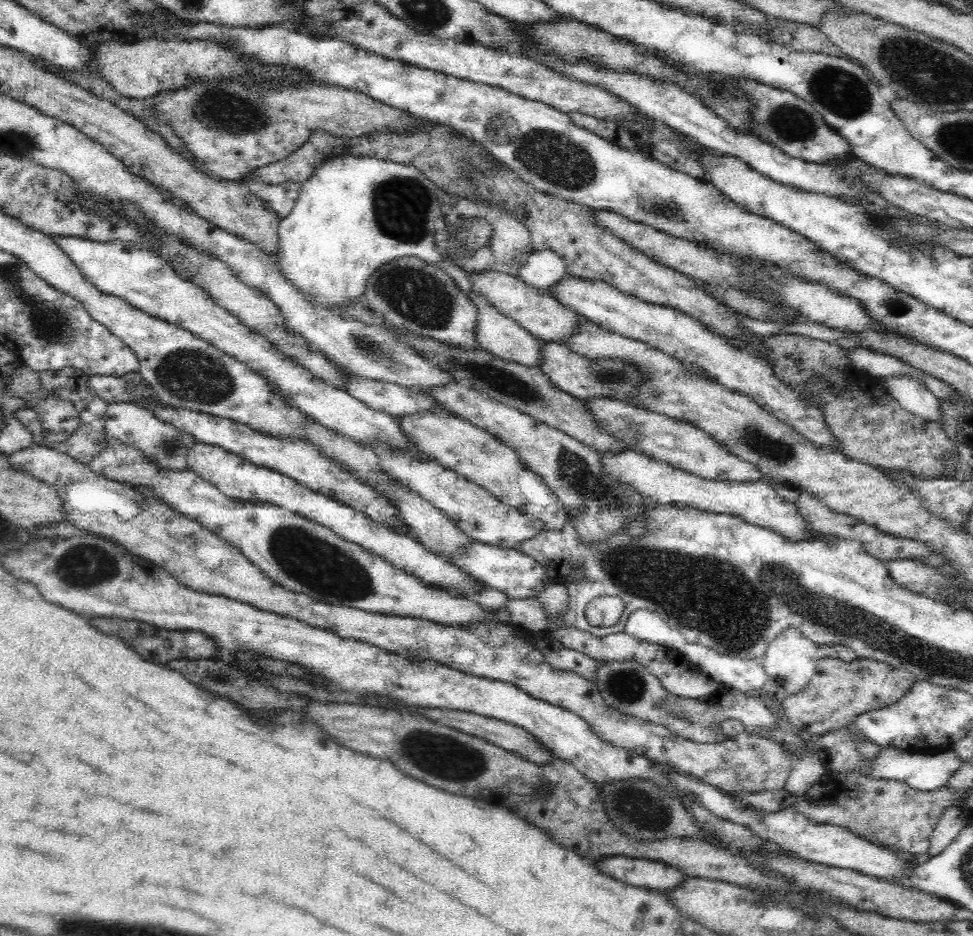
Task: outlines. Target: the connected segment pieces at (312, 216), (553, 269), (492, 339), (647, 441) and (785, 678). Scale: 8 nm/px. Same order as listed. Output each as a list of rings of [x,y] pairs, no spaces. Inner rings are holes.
[[[352,152],[334,156],[334,158],[326,158],[326,160],[322,160],[322,164],[315,167],[312,176],[310,176],[306,182],[301,183],[299,197],[298,200],[296,200],[296,204],[294,204],[294,208],[292,208],[290,214],[281,221],[277,228],[277,248],[274,249],[272,253],[268,254],[269,258],[273,259],[274,266],[285,276],[285,279],[288,280],[289,283],[292,283],[301,294],[304,294],[309,302],[314,302],[318,307],[325,308],[325,310],[335,311],[341,316],[343,308],[349,303],[352,303],[352,300],[358,303],[364,301],[367,278],[371,276],[376,268],[382,267],[384,263],[404,256],[416,256],[428,264],[436,265],[449,277],[452,277],[452,280],[455,281],[455,284],[463,293],[471,296],[470,288],[472,288],[472,285],[470,285],[470,279],[468,279],[468,271],[460,269],[456,265],[450,263],[436,246],[436,223],[439,218],[441,218],[440,195],[441,192],[439,188],[421,170],[409,164],[393,163],[391,160],[382,160],[375,156],[354,156]]]
[[[549,249],[532,251],[528,262],[519,270],[519,278],[528,286],[545,290],[565,276],[567,262]]]
[[[484,295],[476,296],[475,300],[477,302],[475,340],[478,340],[479,349],[484,349],[502,360],[528,367],[536,367],[542,362],[542,342],[537,337],[520,327],[512,317],[504,316],[504,313],[501,313]]]
[[[598,397],[583,400],[583,403],[607,433],[622,442],[627,442],[632,449],[645,453],[653,460],[669,463],[676,469],[705,480],[750,483],[764,479],[754,464],[748,464],[732,456],[715,438],[695,428],[694,425],[684,424],[683,421],[638,408],[628,402],[621,403],[619,400]]]
[[[789,627],[786,631],[781,631],[772,642],[769,642],[766,654],[763,654],[761,661],[769,678],[776,679],[782,685],[784,692],[792,694],[810,682],[810,678],[814,676],[817,662],[824,657],[839,658],[844,662],[852,662],[859,658],[851,648],[842,644],[817,647],[815,642],[806,638],[797,628]]]

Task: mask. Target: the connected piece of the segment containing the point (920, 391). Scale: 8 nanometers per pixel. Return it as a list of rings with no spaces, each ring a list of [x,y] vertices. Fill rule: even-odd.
[[[898,376],[886,379],[887,390],[898,404],[914,417],[935,421],[944,428],[941,402],[927,389],[922,381],[914,377]]]

